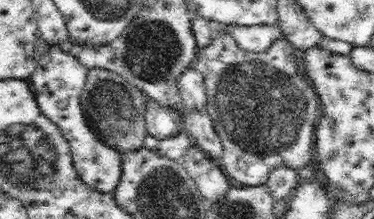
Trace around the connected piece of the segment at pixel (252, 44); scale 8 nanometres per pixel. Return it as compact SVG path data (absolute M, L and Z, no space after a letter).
M278 23L256 26L221 25L221 32L225 31L235 39L241 50L247 52L263 52L275 43L275 40L283 37Z

